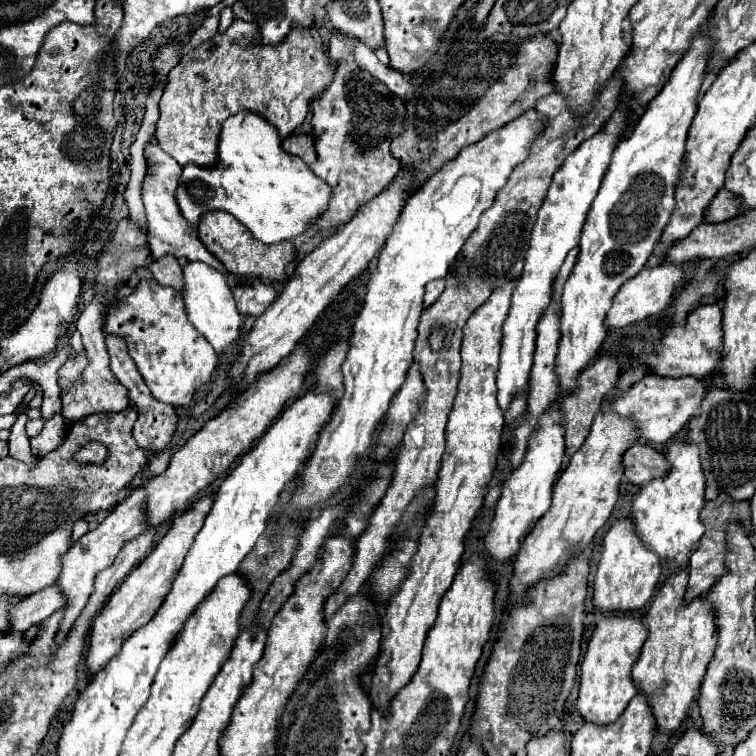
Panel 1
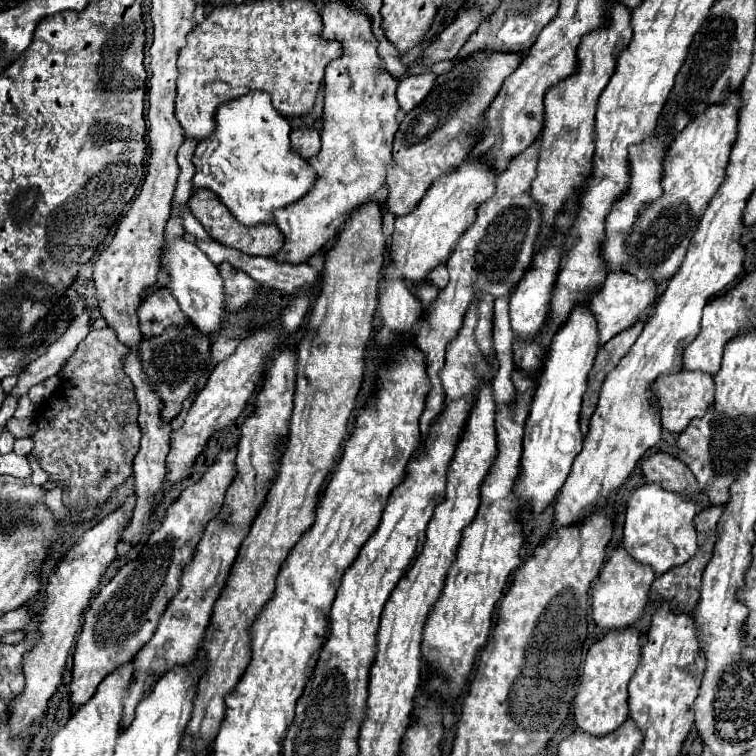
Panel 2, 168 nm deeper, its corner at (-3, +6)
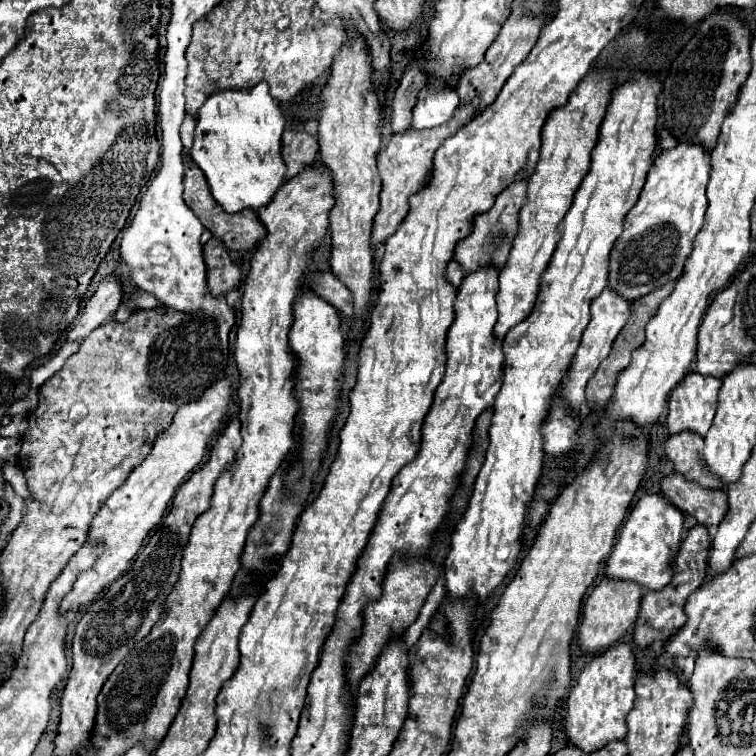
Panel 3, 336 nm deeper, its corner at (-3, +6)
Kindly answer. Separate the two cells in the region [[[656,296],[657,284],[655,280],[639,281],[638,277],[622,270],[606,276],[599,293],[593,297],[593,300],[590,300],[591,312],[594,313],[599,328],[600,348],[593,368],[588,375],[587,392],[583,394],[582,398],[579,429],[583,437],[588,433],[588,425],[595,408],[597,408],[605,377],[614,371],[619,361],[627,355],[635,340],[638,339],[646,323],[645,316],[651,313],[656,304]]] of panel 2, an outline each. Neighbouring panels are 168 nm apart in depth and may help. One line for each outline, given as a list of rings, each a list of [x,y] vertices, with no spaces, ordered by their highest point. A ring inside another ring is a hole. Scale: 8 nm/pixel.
[[[623,270],[606,276],[599,293],[593,297],[593,300],[590,300],[591,312],[594,313],[599,328],[600,346],[618,335],[620,331],[635,325],[640,316],[651,313],[656,304],[656,296],[655,280],[639,281],[638,277]]]
[[[640,316],[635,325],[620,331],[618,335],[615,335],[607,343],[600,346],[593,368],[591,368],[588,375],[587,392],[583,394],[582,398],[579,429],[583,437],[588,433],[588,425],[595,408],[597,408],[599,394],[605,377],[607,377],[608,373],[614,371],[619,361],[631,350],[645,323],[646,317]]]

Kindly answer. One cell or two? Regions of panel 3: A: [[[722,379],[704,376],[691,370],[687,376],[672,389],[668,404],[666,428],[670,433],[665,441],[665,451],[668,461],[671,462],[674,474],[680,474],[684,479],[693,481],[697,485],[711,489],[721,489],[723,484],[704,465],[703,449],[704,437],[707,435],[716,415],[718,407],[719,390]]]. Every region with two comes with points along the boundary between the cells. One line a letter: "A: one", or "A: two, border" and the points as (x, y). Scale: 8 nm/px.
A: two, border (670, 434), (685, 429), (696, 432), (703, 437)

